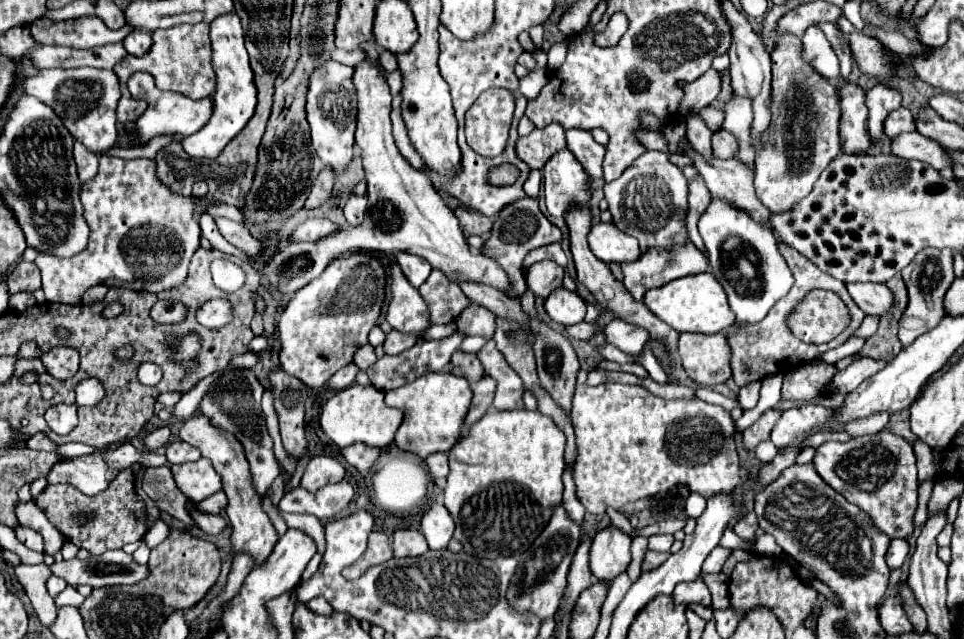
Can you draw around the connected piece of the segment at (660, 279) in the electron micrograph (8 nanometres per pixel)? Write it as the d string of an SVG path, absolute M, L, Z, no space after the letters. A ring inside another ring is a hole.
M687 243L685 247L677 247L677 251L647 251L643 253L637 261L633 263L623 263L621 269L623 269L623 285L625 289L633 295L635 301L643 301L645 293L649 289L655 289L655 287L661 287L673 279L679 279L679 277L685 277L685 275L693 275L693 273L705 273L709 267L707 263L707 257L693 245L693 243Z

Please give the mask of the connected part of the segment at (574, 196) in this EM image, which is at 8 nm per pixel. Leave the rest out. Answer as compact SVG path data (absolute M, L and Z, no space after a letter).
M567 149L557 151L543 167L543 189L547 211L553 217L563 217L563 213L573 205L585 205L591 199L589 177L573 153Z

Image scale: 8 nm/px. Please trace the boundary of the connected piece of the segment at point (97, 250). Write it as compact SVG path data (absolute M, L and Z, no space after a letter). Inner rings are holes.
M101 155L99 173L81 187L79 201L91 231L87 247L69 259L59 259L55 255L39 255L35 259L35 265L41 269L46 302L76 305L81 303L81 295L97 283L149 293L161 293L181 285L181 275L187 275L189 261L201 245L201 229L193 217L195 199L169 193L169 187L157 177L157 163L153 159L125 161Z

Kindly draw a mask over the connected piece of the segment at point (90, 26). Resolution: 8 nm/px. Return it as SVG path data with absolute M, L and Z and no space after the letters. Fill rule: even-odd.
M81 17L77 21L61 21L51 23L45 19L37 19L31 23L33 41L39 45L69 45L69 47L93 47L105 45L109 41L121 41L131 31L129 25L119 31L111 31L97 17Z

